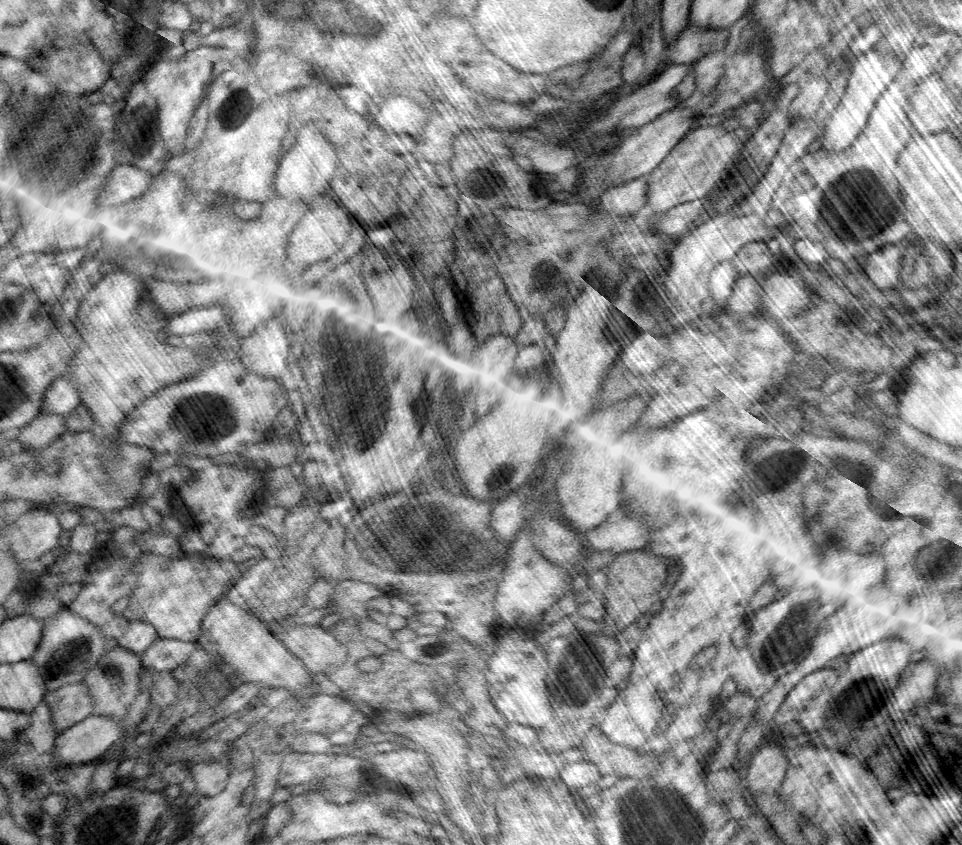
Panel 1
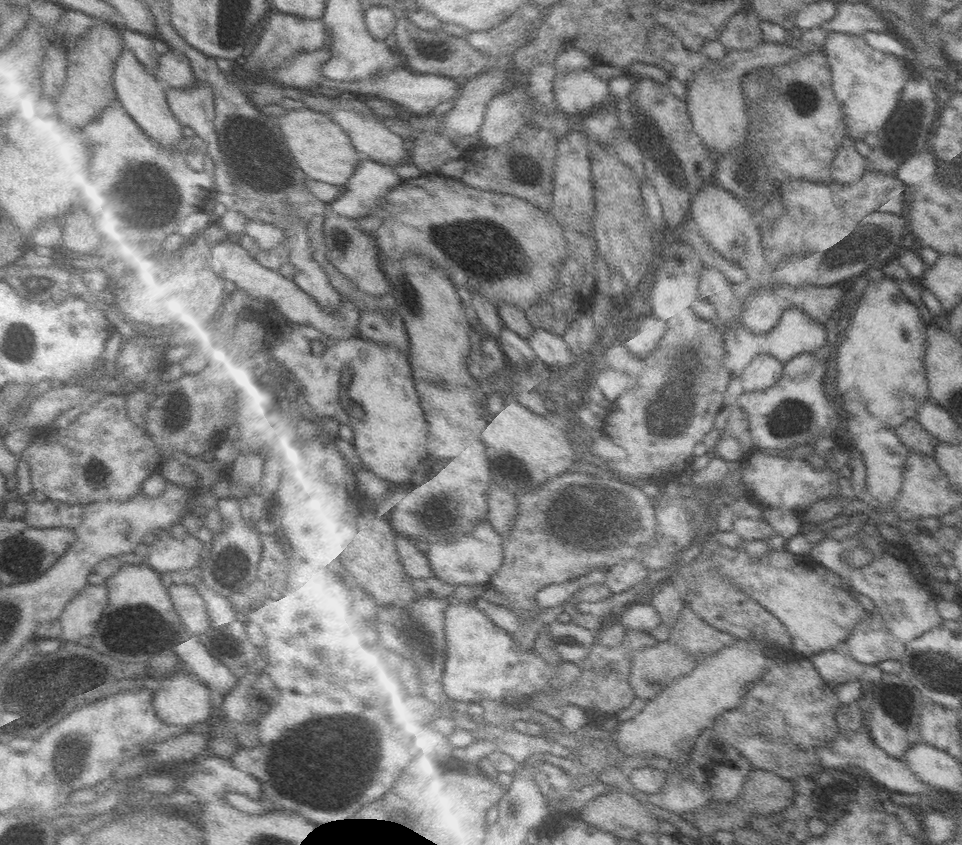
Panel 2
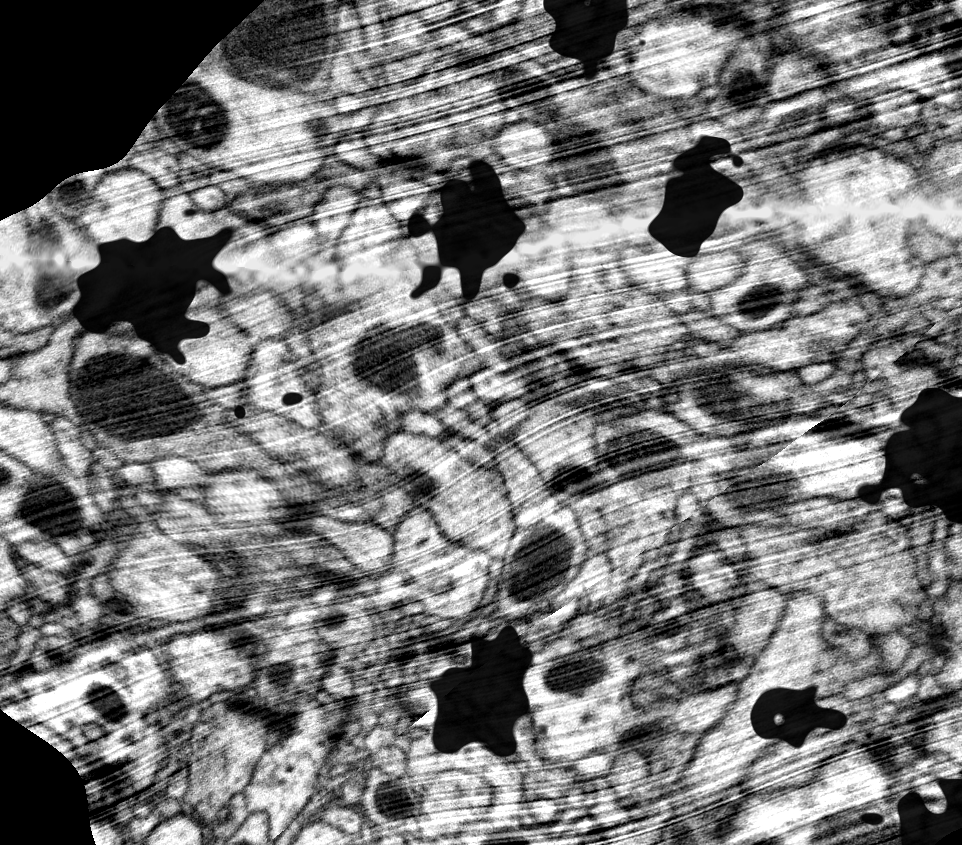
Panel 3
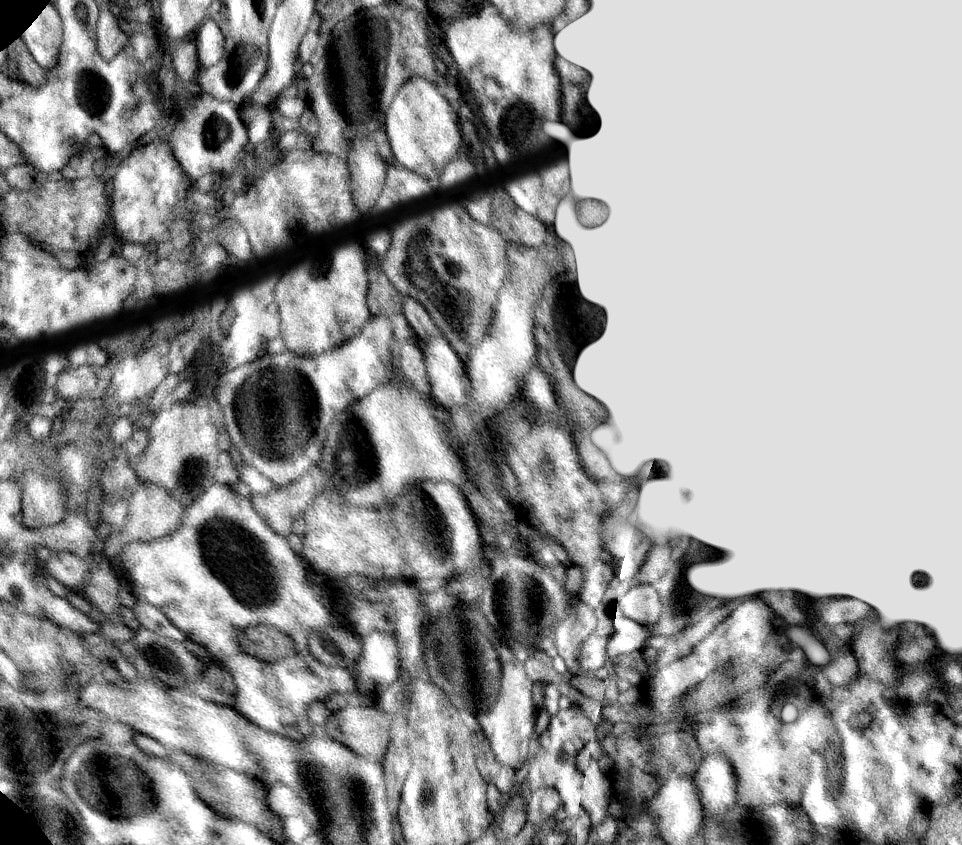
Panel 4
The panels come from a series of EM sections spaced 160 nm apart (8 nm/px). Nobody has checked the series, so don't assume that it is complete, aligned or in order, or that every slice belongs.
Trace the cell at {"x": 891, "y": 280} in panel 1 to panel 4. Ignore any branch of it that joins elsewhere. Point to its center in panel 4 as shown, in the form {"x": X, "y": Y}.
{"x": 209, "y": 45}

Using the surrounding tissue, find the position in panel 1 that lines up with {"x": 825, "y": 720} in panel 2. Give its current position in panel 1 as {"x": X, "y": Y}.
{"x": 180, "y": 692}

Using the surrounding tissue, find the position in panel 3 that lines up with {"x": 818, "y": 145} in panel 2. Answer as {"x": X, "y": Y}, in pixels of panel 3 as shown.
{"x": 661, "y": 125}

